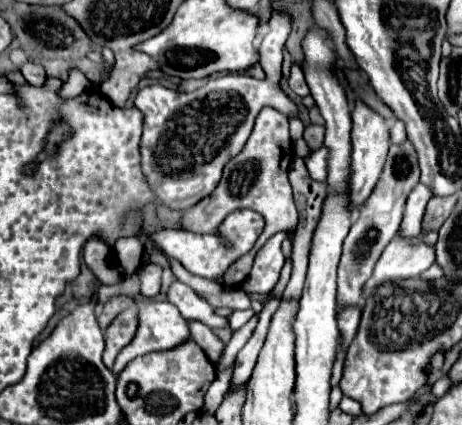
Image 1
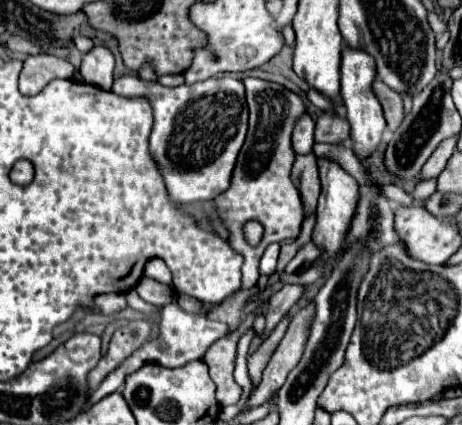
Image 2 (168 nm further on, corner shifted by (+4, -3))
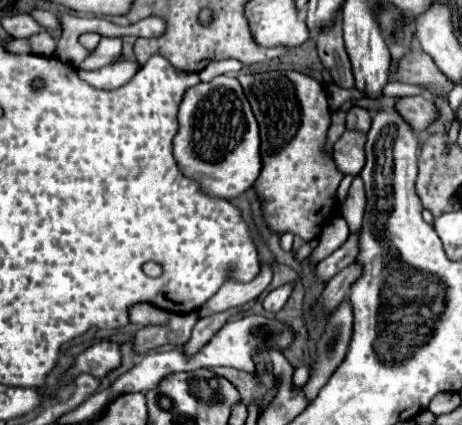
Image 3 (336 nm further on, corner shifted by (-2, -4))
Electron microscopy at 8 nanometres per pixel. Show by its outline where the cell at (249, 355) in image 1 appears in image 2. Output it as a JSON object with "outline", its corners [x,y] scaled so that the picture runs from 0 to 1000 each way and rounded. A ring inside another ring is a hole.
{"outline":[[[615,671],[597,694],[589,694],[576,732],[576,774],[567,793],[584,788],[584,779],[606,760],[606,751],[641,718],[654,689],[658,689],[658,671]]]}

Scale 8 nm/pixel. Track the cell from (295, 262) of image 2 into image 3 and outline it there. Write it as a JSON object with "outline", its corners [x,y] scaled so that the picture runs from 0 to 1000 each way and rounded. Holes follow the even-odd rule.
{"outline":[[[771,414],[758,433],[758,452],[749,466],[749,480],[740,489],[740,508],[753,522],[758,551],[771,551],[779,541],[784,527],[784,504],[788,504],[788,485],[792,485],[792,461],[788,461],[788,433],[784,419]]]}

